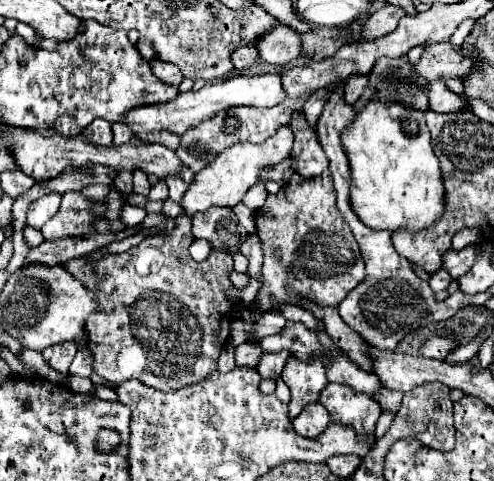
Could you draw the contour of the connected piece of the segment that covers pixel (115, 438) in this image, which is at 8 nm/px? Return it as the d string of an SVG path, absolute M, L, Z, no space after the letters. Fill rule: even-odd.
M112 429L98 431L98 453L110 453L120 445L120 435Z

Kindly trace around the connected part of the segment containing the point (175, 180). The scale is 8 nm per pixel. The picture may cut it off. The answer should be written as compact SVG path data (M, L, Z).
M166 175L166 177L162 177L162 179L166 181L166 185L168 185L168 189L170 189L170 199L176 201L176 203L180 203L180 201L182 201L182 195L184 195L186 189L188 189L188 185L186 185L178 175Z

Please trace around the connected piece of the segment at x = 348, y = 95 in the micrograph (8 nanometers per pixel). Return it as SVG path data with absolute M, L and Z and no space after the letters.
M354 75L354 77L348 77L346 81L346 91L344 91L344 101L354 105L358 101L358 97L362 95L364 87L368 85L368 77L366 75Z

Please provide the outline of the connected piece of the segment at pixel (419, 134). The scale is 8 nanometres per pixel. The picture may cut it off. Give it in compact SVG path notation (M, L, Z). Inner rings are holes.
M376 95L364 105L362 111L356 113L354 121L342 131L342 147L350 165L350 207L358 215L358 219L376 231L396 231L410 229L422 231L430 223L442 217L444 211L444 187L438 157L432 151L430 133L426 127L426 119L422 111L404 107L402 103L380 103Z

